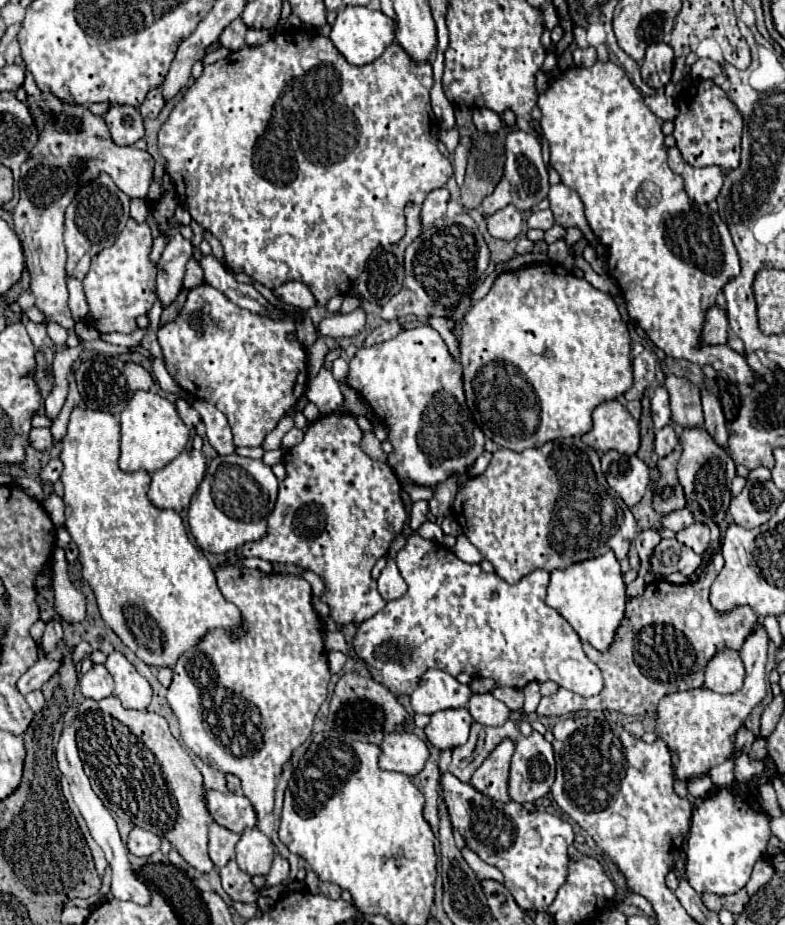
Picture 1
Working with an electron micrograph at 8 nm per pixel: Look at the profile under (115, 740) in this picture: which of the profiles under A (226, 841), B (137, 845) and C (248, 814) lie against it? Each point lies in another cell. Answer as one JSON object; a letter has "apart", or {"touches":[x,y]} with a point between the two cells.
{"A":{"touches":[207,845]},"B":{"touches":[148,830]},"C":{"touches":[207,808]}}

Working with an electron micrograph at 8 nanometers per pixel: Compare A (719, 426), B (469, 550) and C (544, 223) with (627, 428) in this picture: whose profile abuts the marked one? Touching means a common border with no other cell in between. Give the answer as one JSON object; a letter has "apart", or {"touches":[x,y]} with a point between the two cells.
{"A":"apart","B":"apart","C":"apart"}

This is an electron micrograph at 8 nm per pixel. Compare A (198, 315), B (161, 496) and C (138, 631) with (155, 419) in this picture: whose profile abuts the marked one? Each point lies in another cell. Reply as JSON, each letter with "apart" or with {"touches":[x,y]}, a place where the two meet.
{"A":"apart","B":{"touches":[168,463]},"C":{"touches":[119,455]}}

